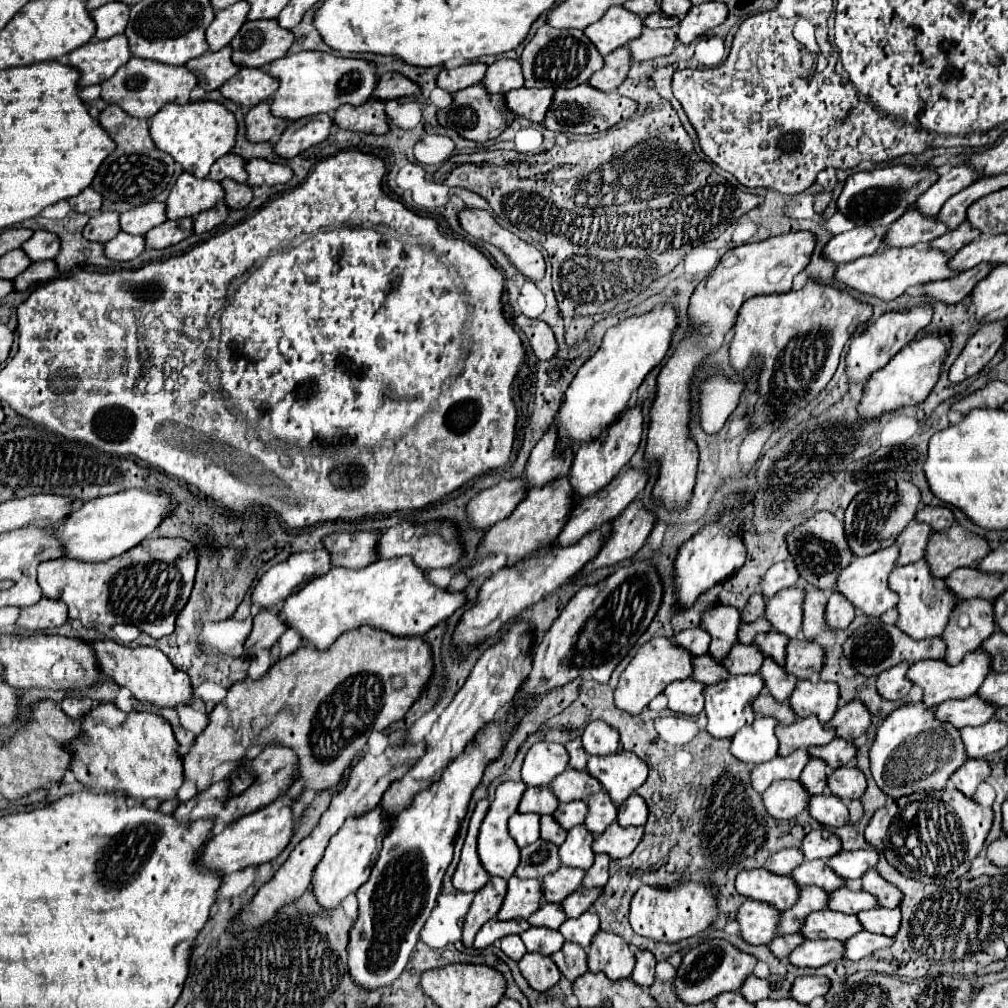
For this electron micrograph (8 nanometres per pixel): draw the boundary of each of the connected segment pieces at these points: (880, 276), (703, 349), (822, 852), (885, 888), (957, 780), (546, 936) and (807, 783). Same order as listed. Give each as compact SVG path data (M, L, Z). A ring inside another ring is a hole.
M918 244L910 248L886 248L884 252L874 252L870 256L862 256L854 262L840 264L836 270L836 280L844 282L848 288L854 288L862 294L876 296L880 300L894 300L906 292L906 288L916 284L926 284L934 280L944 280L956 274L948 268L950 256L942 250L936 250L928 244Z
M790 232L772 236L756 244L744 244L728 250L712 274L702 280L702 286L694 292L690 300L690 318L694 322L692 332L680 342L674 356L666 362L658 376L656 400L650 410L648 446L646 458L660 464L660 478L654 486L654 496L662 498L668 508L684 508L692 496L698 466L698 448L688 440L688 420L690 420L690 382L696 366L704 360L708 352L714 352L724 342L724 334L734 326L740 306L752 298L774 292L788 292L792 280L800 274L814 252L816 236L812 232Z
M820 828L820 830L812 830L804 838L800 850L802 850L806 860L816 860L816 858L828 860L828 858L832 858L834 854L840 852L840 842L826 828Z
M868 870L862 876L862 890L870 892L884 908L896 908L902 900L902 892L896 886L890 886L884 878L878 878L876 870Z
M966 760L952 776L950 786L960 790L964 796L972 796L976 786L986 780L986 774L990 772L990 766L986 760Z
M528 928L520 938L528 952L540 952L544 956L552 956L564 944L562 934L550 928Z
M810 758L808 764L806 764L806 768L802 770L798 782L802 782L804 790L810 796L822 794L822 790L826 788L826 764L818 762L816 758Z

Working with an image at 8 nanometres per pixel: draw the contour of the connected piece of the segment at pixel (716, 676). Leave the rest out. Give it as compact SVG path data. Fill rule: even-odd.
M710 654L698 656L692 660L692 680L702 682L704 686L710 684L718 684L722 680L726 680L730 674L726 674L726 668L720 666L720 662L714 662L714 658L710 658Z

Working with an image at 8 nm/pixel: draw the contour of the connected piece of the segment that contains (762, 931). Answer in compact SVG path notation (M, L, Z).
M746 900L736 912L736 922L740 924L740 936L748 944L770 942L770 938L776 936L774 920L778 920L778 912L762 902Z

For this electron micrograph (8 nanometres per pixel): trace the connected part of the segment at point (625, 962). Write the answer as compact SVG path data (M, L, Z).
M596 932L590 950L588 950L588 970L604 972L610 980L628 978L634 970L636 956L630 952L630 946L612 932Z

